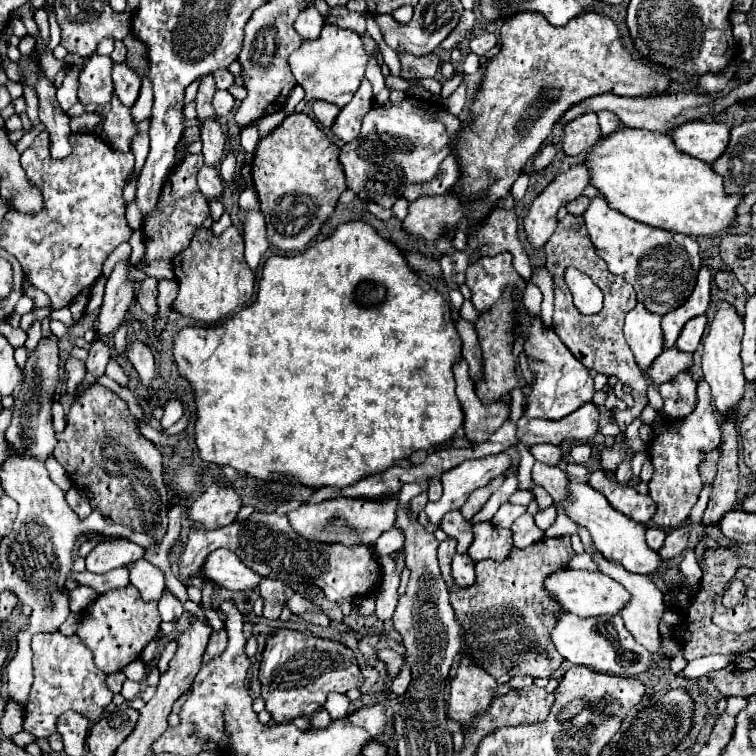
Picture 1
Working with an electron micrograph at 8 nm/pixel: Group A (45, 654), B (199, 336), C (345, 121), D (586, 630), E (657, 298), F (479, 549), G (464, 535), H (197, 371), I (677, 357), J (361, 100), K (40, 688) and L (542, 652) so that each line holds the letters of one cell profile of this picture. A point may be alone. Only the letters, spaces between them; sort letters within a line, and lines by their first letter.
A K
B H
C J
D
E
F
G
I
L

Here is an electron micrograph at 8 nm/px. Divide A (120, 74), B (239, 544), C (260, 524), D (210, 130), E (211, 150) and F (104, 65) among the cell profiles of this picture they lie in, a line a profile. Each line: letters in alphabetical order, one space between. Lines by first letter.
A
B C
D E
F

